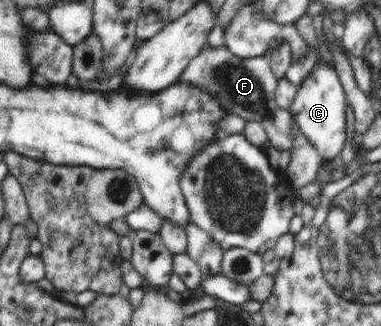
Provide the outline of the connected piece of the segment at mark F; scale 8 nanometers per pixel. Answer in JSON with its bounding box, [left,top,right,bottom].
[178,44,294,153]

